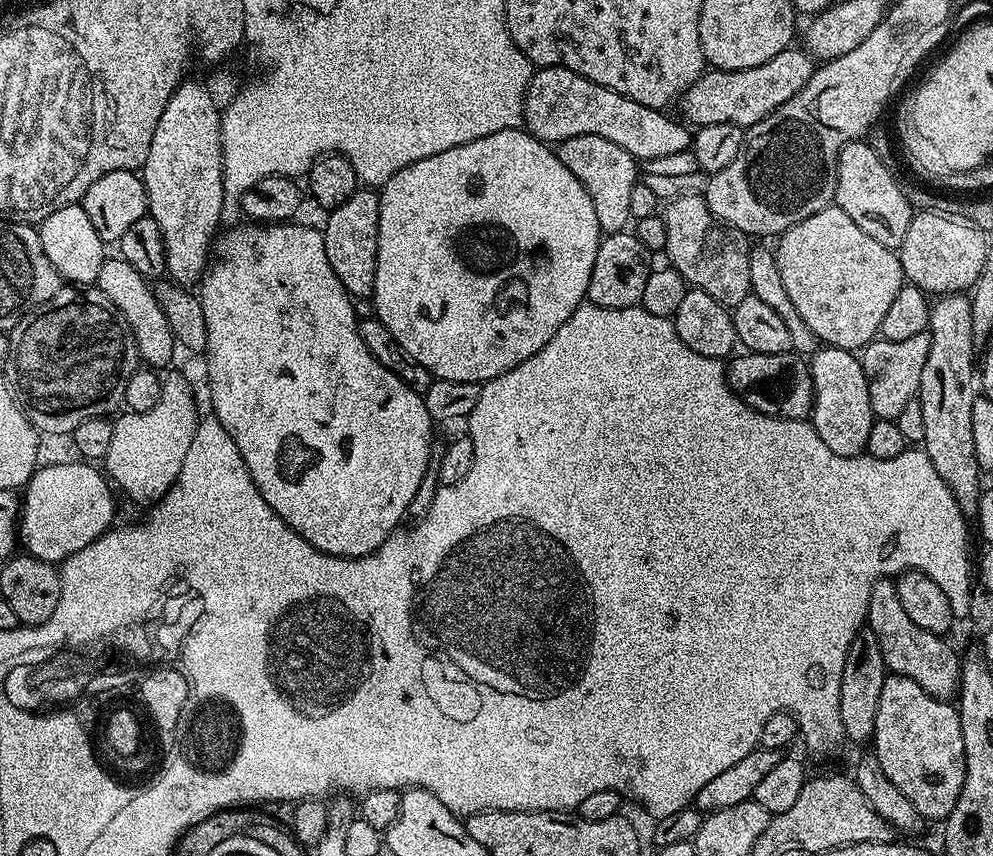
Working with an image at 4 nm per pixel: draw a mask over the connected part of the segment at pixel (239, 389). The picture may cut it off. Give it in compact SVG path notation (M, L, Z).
M244 222L241 228L232 228L228 236L217 235L210 263L204 275L198 281L198 295L202 306L202 315L206 318L206 359L208 359L208 396L212 399L211 415L226 426L228 438L234 442L236 454L246 462L246 470L258 486L262 498L299 536L306 538L310 546L322 550L331 556L369 556L386 542L386 538L397 531L403 516L409 515L411 500L422 485L423 476L430 471L429 460L434 445L432 427L434 421L426 410L424 398L398 374L386 370L370 350L366 350L366 342L362 342L360 320L356 315L353 297L338 282L338 274L330 266L330 258L326 258L324 233L319 227L311 228L300 222L282 224L266 224Z

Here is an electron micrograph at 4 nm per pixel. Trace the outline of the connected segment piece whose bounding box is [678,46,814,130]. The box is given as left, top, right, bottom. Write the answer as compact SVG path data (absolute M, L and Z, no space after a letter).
M789 46L782 50L782 54L774 54L770 62L754 66L750 70L708 70L680 97L679 115L692 126L708 127L714 126L715 123L730 123L748 130L766 119L771 112L778 110L778 106L790 102L790 98L794 98L794 94L798 94L798 90L802 90L802 86L810 82L813 71L813 57L800 46Z

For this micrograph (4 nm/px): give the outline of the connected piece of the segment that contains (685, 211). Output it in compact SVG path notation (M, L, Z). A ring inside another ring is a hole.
M703 195L676 196L665 203L662 215L666 222L666 246L664 252L668 256L667 263L682 274L693 288L700 288L710 294L718 302L722 302L730 310L742 302L742 298L750 295L750 266L748 265L749 245L728 244L721 252L707 256L708 235L712 232L714 217Z

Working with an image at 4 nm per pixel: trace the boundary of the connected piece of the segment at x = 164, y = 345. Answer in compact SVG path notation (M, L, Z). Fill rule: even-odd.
M119 258L105 259L102 270L98 270L95 287L122 314L122 318L132 329L132 337L140 360L153 369L163 369L163 364L172 360L172 351L177 351L178 345L172 336L170 326L166 322L166 314L162 314L162 306L158 306L158 298L153 285L145 276L138 274L130 262Z

